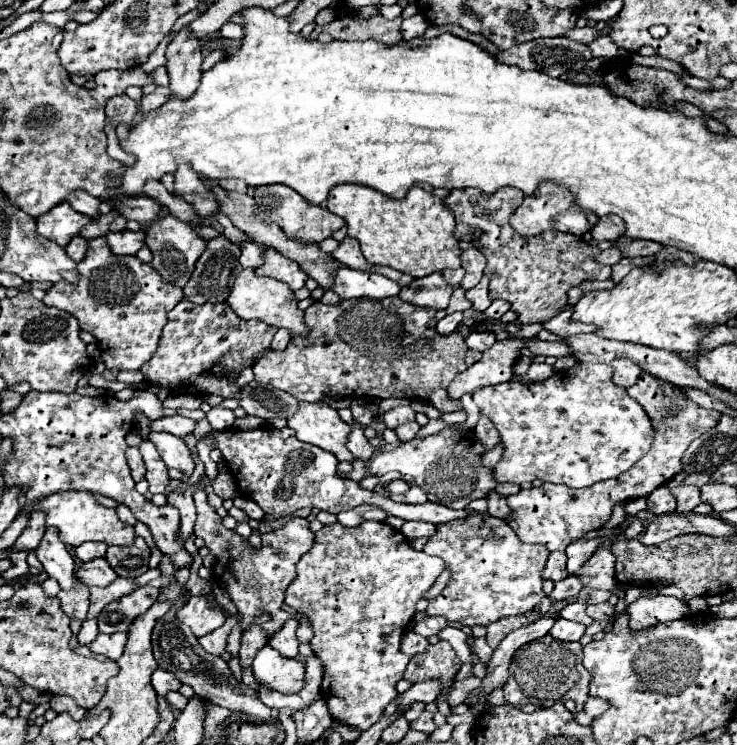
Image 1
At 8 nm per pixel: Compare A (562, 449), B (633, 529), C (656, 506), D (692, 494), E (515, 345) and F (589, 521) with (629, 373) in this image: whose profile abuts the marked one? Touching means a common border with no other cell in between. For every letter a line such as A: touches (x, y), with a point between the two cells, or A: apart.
A: touches (613, 380)
B: apart
C: apart
D: apart
E: apart
F: touches (636, 381)

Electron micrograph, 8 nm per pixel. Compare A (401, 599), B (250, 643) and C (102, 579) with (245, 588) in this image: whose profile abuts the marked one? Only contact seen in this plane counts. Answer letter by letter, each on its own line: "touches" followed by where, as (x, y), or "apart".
A: touches (295, 567)
B: touches (264, 631)
C: apart

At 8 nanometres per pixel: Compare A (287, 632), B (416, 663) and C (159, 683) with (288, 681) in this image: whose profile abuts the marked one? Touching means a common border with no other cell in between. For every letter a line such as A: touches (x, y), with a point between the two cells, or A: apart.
A: touches (280, 653)
B: apart
C: apart

